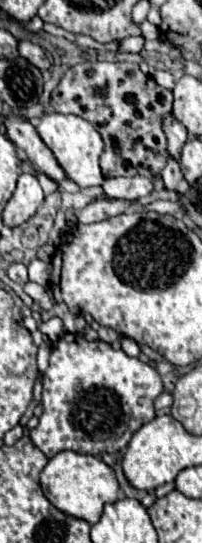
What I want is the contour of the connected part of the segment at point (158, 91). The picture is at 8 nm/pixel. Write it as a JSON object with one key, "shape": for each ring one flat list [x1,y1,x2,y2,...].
{"shape":[[78,63,60,79,52,91,50,105,56,113,74,113,86,119,102,135,106,145,100,157,104,177,154,177,164,169,168,153,162,115,172,113,172,91,144,75,136,63]]}

